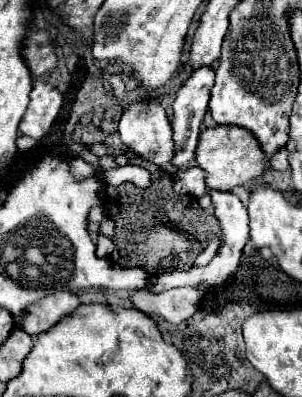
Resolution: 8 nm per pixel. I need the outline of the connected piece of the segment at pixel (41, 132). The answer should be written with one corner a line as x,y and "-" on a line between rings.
34,81
30,91
28,109
20,121
20,133
28,137
44,137
58,117
62,95
56,87
44,81

